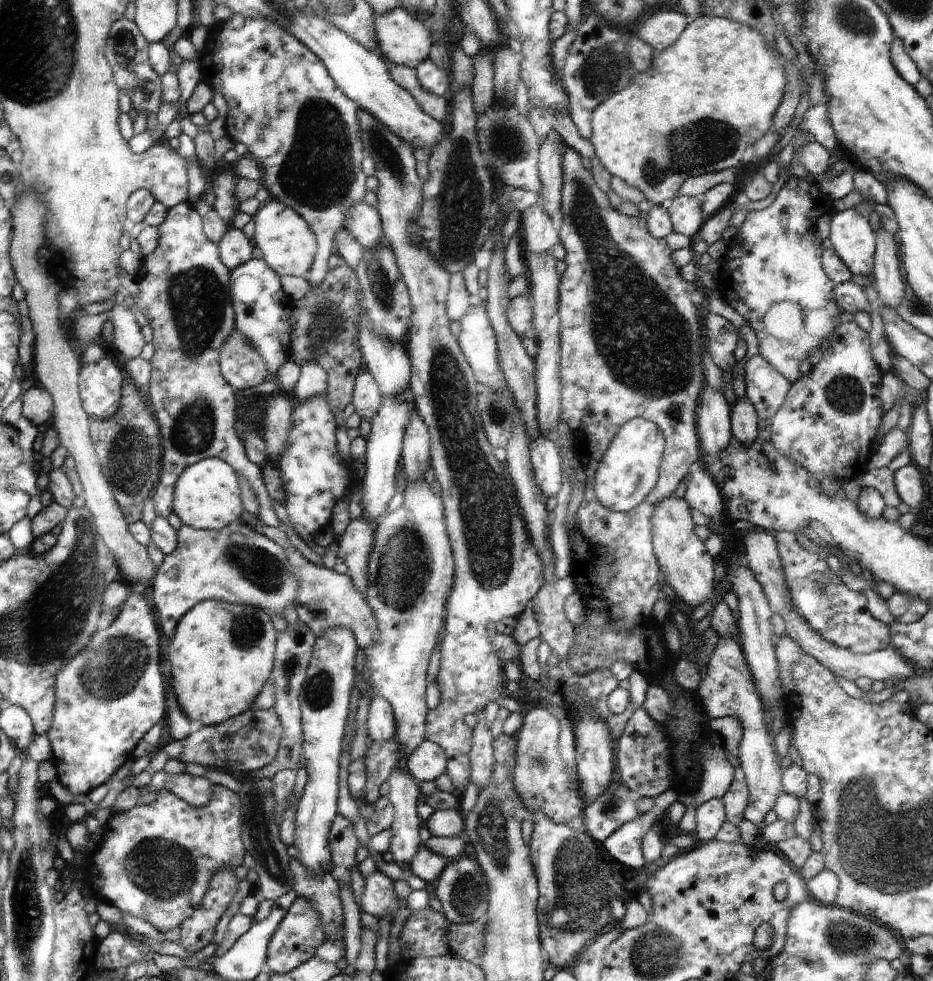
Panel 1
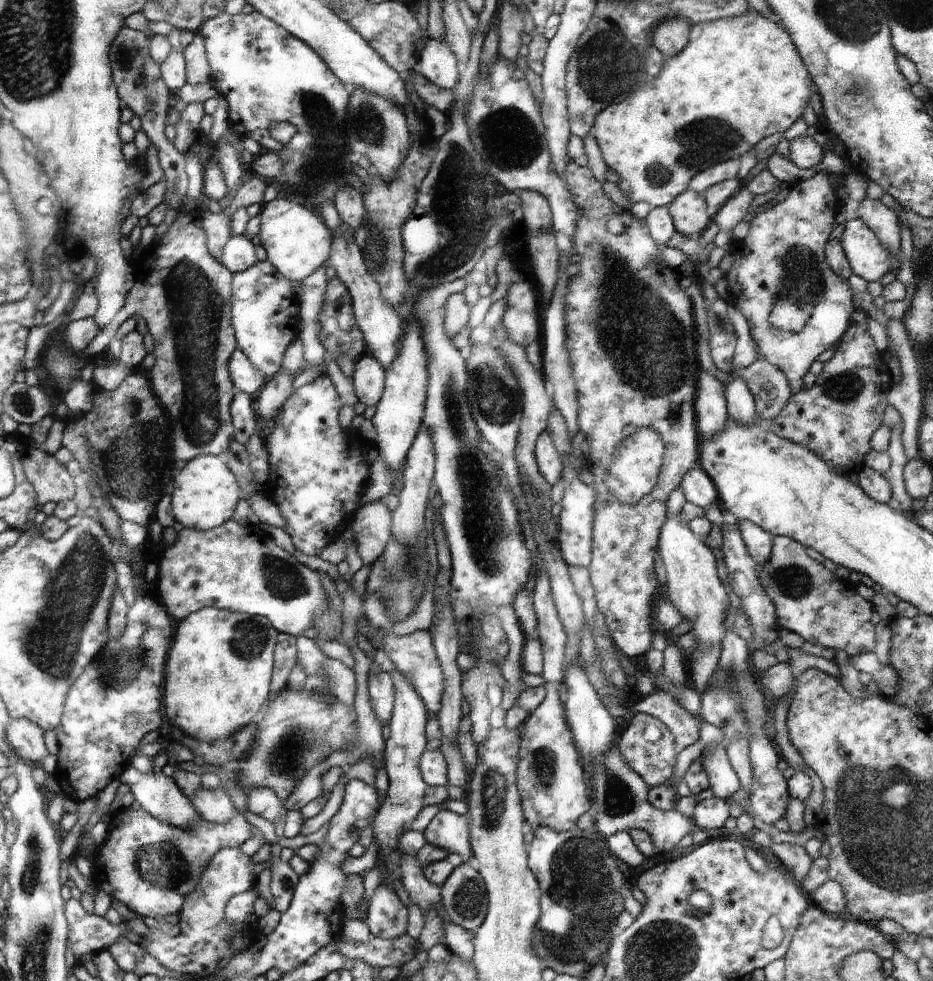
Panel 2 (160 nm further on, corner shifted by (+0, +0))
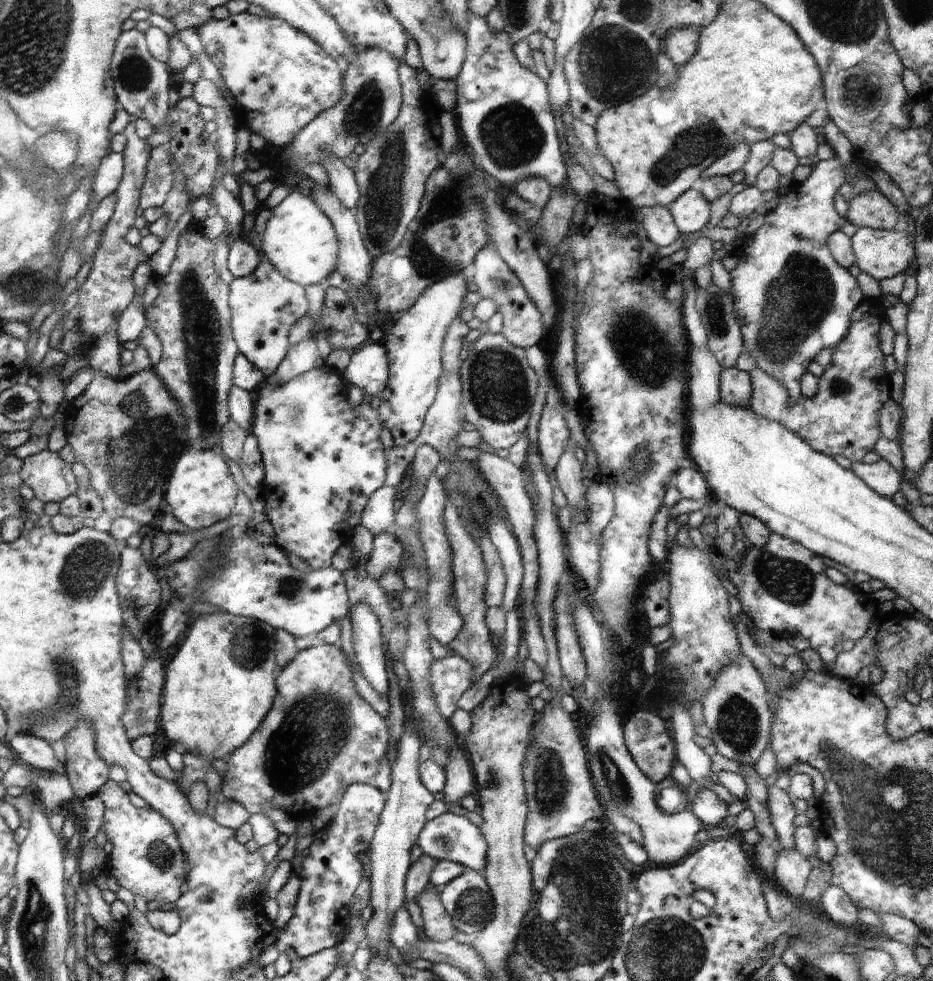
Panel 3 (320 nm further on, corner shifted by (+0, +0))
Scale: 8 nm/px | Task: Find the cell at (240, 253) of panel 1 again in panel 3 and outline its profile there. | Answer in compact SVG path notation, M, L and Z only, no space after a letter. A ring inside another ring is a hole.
M246 237L230 240L227 265L235 279L247 277L257 269L262 255Z

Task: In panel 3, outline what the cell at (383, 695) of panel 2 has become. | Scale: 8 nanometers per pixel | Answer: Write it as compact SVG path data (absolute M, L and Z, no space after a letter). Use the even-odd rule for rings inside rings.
M364 601L353 605L350 611L351 641L359 670L374 690L388 696L388 672L380 621L373 608Z

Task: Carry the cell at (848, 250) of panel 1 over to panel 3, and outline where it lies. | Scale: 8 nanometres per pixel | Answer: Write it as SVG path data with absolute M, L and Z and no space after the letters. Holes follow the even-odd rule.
M860 227L851 237L855 264L877 281L904 273L914 258L914 243L906 231Z

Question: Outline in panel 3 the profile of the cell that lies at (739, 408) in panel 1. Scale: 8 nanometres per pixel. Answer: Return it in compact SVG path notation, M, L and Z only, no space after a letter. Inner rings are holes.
M736 366L723 369L719 387L722 402L742 408L751 406L750 397L753 388L751 376L746 371Z

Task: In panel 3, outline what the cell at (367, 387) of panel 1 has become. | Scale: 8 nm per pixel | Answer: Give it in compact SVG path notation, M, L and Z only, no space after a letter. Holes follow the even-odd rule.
M377 337L351 353L344 378L373 397L386 388L390 378L389 360L381 338Z

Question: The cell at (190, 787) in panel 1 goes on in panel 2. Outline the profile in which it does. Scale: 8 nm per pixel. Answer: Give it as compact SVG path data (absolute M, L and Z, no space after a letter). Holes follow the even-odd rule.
M201 786L190 799L195 805L199 819L204 822L225 825L239 814L223 786L216 789Z

